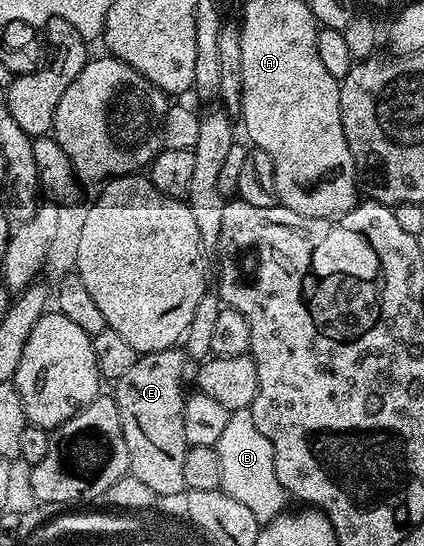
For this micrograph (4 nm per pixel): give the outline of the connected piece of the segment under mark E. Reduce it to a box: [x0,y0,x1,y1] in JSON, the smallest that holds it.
[114,347,190,498]

